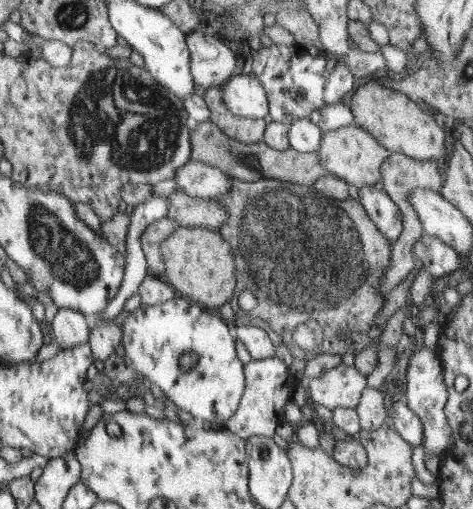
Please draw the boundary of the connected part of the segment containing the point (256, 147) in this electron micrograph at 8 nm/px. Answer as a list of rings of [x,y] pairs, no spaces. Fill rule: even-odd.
[[[210,120],[198,122],[195,129],[190,130],[192,151],[190,161],[200,162],[219,168],[226,176],[246,182],[258,182],[264,179],[280,179],[286,183],[298,183],[313,186],[318,179],[329,173],[319,162],[318,152],[301,153],[294,149],[278,151],[268,147],[264,141],[244,143],[225,133]]]

